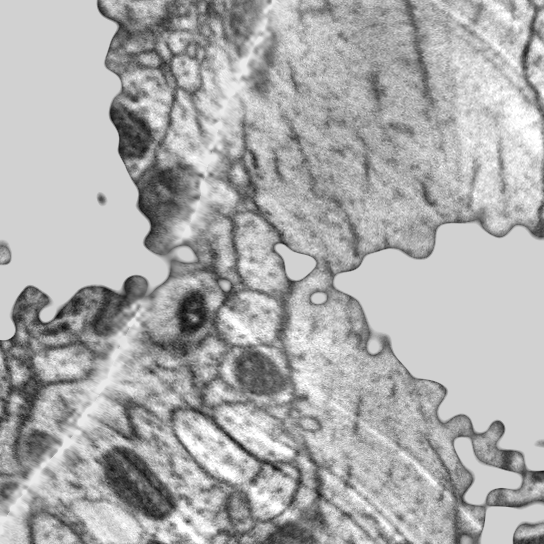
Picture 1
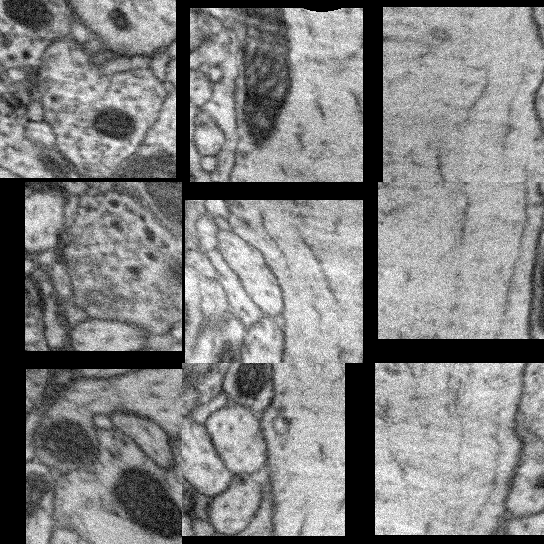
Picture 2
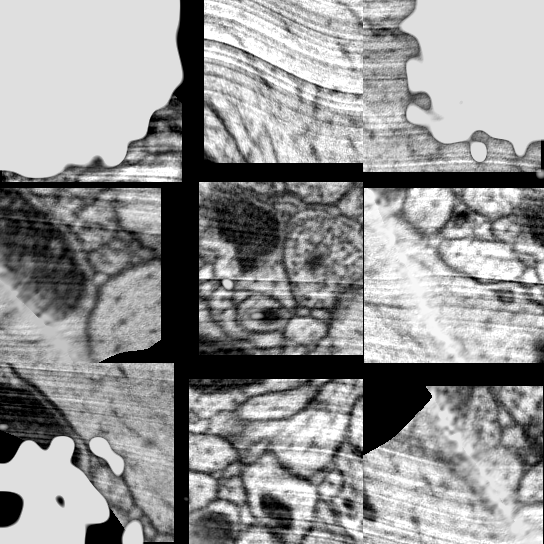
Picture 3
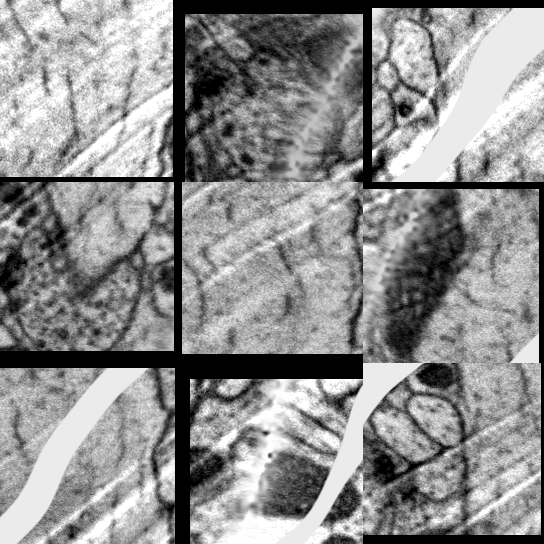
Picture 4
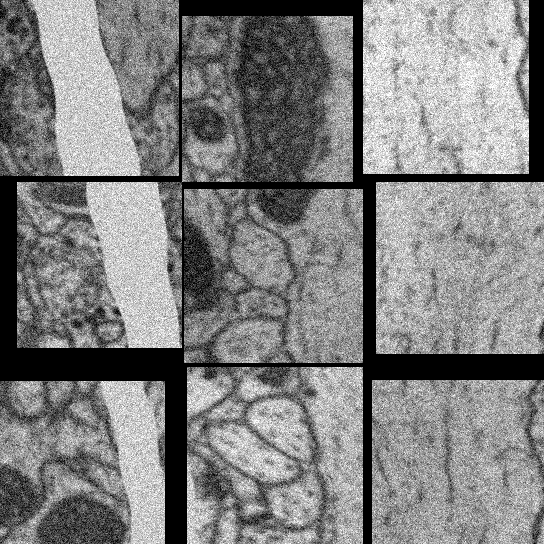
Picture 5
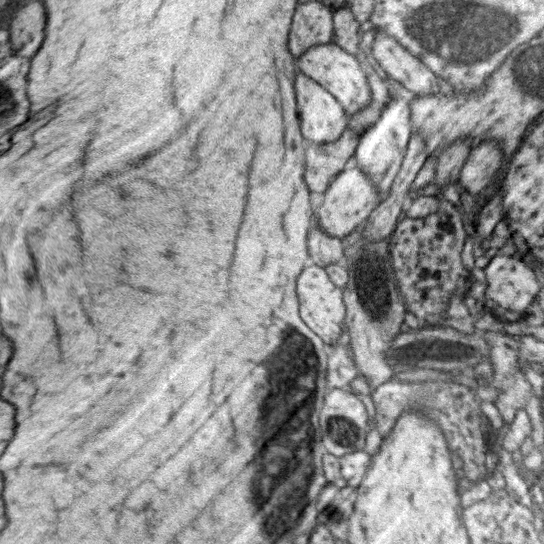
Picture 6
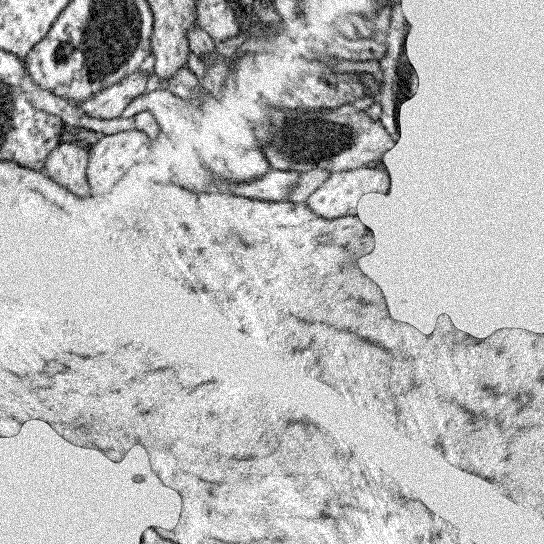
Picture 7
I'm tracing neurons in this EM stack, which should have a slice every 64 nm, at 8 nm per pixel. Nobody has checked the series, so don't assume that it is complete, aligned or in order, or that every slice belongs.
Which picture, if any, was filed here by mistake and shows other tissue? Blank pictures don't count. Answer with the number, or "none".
none

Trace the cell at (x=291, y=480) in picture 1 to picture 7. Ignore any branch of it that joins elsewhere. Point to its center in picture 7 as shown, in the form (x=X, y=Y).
(x=67, y=163)

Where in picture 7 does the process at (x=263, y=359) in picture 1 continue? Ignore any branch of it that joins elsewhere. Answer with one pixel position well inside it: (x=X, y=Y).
(x=189, y=172)

